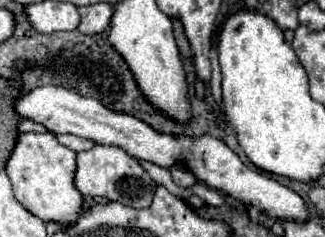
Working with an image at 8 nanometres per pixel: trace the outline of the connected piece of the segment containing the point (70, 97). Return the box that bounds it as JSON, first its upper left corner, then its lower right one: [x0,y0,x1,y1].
[16,84,308,220]

